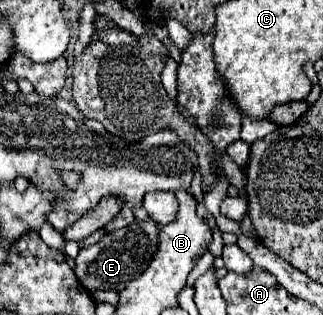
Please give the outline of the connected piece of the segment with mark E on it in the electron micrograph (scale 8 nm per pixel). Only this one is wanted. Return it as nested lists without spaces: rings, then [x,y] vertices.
[[[153,218],[147,220],[135,220],[133,224],[109,232],[107,238],[101,238],[97,244],[83,248],[79,256],[75,258],[75,276],[85,288],[105,288],[121,292],[127,282],[139,278],[145,272],[145,260],[147,266],[153,260],[153,254],[157,252],[159,244],[159,226],[153,222]]]

